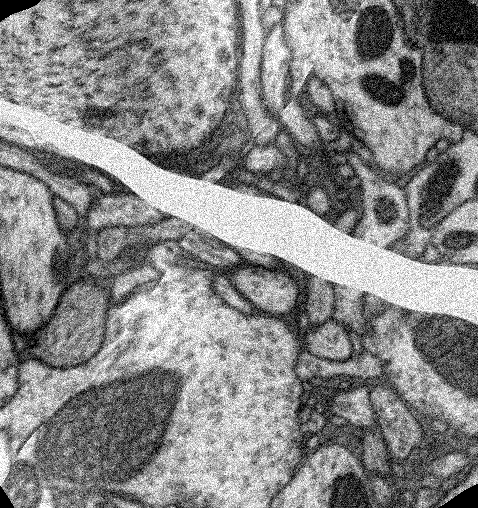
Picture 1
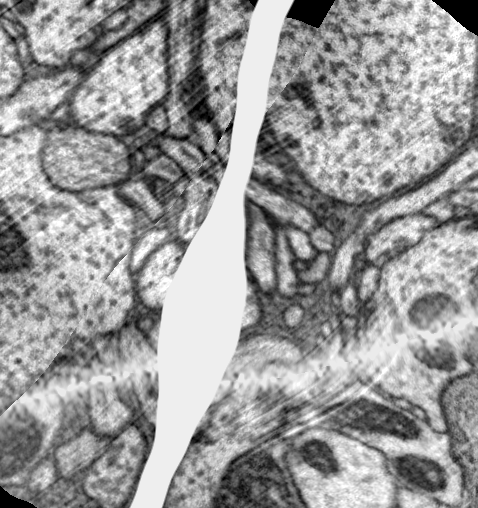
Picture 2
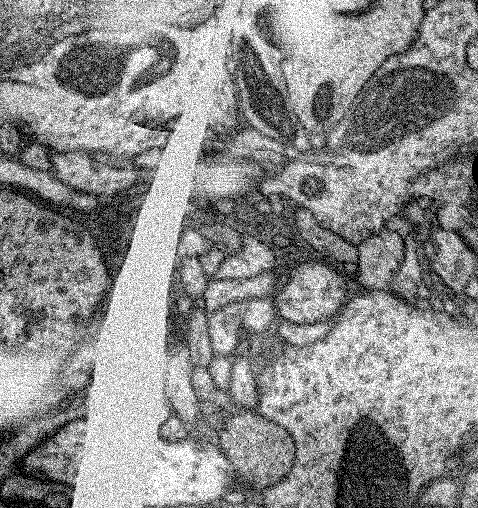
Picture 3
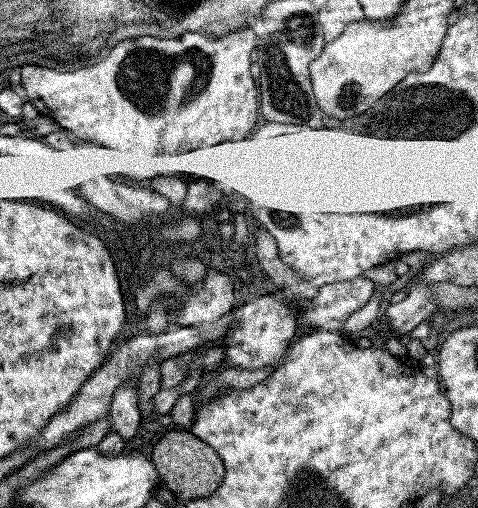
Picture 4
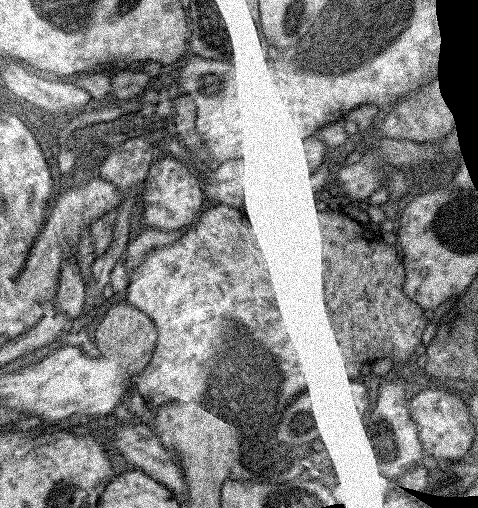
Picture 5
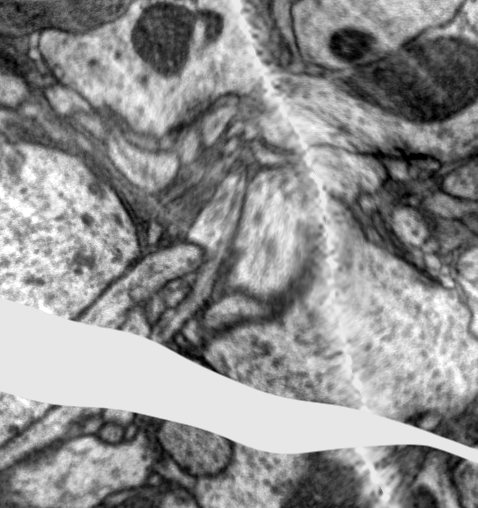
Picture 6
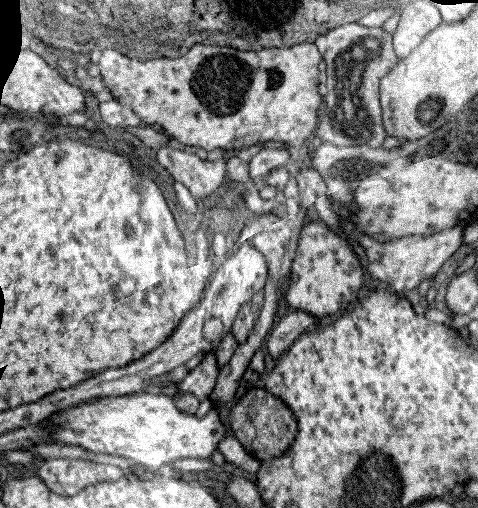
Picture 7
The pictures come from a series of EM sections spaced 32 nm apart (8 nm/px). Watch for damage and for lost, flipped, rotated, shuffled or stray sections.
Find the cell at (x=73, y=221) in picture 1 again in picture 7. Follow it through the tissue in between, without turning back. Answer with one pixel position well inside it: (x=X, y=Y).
(x=187, y=404)

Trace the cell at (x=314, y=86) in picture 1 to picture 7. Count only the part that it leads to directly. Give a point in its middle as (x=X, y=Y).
(x=238, y=171)

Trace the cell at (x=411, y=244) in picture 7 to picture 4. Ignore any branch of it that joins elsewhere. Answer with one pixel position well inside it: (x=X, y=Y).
(x=338, y=300)

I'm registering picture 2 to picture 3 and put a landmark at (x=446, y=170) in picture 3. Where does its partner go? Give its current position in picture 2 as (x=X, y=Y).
(x=124, y=495)

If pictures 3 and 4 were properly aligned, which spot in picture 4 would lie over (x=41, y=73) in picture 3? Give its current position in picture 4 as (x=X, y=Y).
(x=102, y=77)

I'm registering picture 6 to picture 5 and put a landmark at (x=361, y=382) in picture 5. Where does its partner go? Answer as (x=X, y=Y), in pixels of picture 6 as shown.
(x=394, y=459)

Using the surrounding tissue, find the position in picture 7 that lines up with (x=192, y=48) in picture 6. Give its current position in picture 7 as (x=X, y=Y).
(x=247, y=98)

